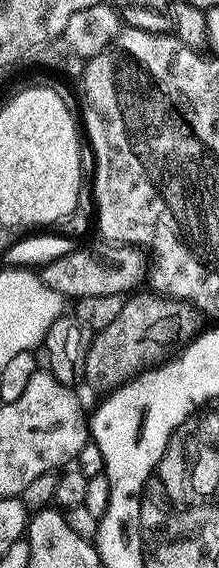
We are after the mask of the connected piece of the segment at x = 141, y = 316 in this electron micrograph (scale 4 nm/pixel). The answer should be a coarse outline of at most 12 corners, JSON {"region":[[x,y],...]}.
{"region":[[124,300],[90,338],[83,381],[110,391],[192,332],[187,302]]}

